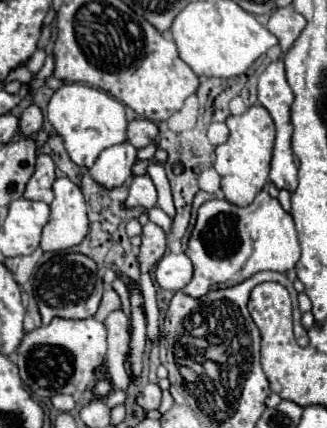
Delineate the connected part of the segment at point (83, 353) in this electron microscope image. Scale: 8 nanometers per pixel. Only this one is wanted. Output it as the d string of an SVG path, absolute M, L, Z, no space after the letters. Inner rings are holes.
M94 317L82 321L52 319L50 325L26 333L18 349L16 363L20 377L36 397L44 399L56 393L74 395L96 383L96 371L106 359L106 325Z

